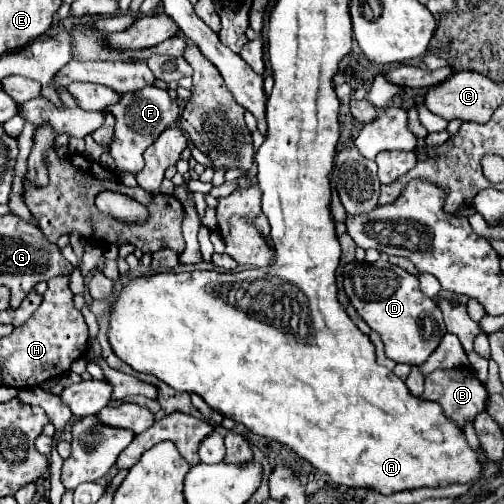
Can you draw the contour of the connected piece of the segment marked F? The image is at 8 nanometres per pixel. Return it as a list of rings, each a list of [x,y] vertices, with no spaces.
[[[149,85],[149,87],[143,87],[141,91],[133,91],[133,95],[121,93],[121,99],[117,101],[117,105],[109,107],[109,111],[103,111],[103,115],[107,115],[107,113],[115,115],[115,131],[113,131],[113,141],[109,143],[109,155],[113,157],[117,169],[139,173],[145,165],[143,163],[145,149],[167,127],[177,123],[177,119],[181,115],[181,109],[165,89]]]

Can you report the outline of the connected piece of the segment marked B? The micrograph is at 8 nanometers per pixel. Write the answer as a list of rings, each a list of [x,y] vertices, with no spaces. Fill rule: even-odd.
[[[437,369],[433,373],[429,373],[425,377],[425,391],[421,395],[421,399],[425,401],[435,401],[441,405],[443,415],[447,419],[451,419],[453,423],[457,423],[461,429],[465,429],[465,425],[473,423],[475,417],[485,411],[487,407],[487,391],[483,387],[483,383],[475,377],[475,373],[471,369]]]

